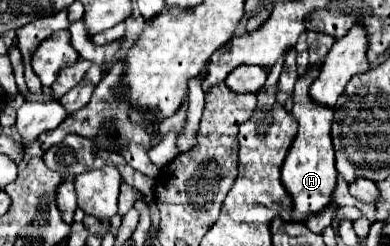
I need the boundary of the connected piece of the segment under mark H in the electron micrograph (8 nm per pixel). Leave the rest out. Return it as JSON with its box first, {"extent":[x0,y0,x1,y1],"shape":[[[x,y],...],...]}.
{"extent":[282,64,338,222],"shape":[[[320,64],[310,66],[306,74],[298,78],[294,98],[292,98],[294,100],[292,116],[298,122],[298,134],[294,136],[282,166],[282,184],[286,186],[286,190],[292,194],[292,200],[294,200],[294,212],[292,212],[294,222],[302,222],[306,216],[328,206],[332,198],[332,190],[336,186],[336,178],[338,178],[338,172],[334,168],[334,148],[330,140],[332,108],[322,106],[310,98],[310,86],[318,72],[320,72]]]}

